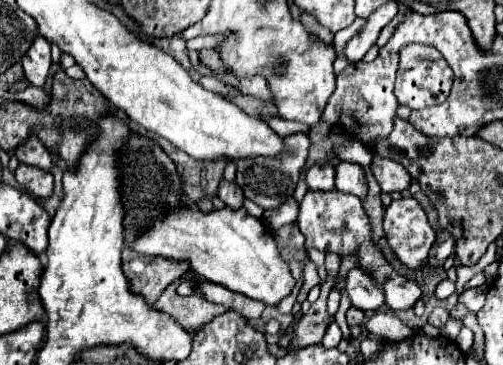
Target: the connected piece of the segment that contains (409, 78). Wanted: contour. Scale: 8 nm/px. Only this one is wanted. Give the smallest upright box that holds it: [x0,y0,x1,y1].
[394,43,452,110]

